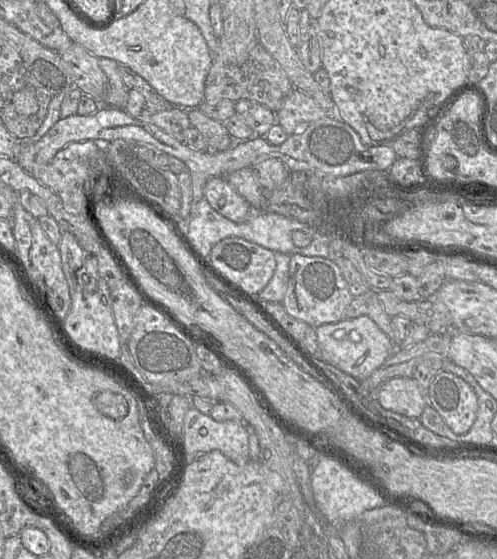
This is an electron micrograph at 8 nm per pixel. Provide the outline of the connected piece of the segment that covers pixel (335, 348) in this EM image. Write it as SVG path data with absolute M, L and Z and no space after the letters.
M367 316L324 324L315 330L324 361L359 381L369 377L396 350L394 342Z

